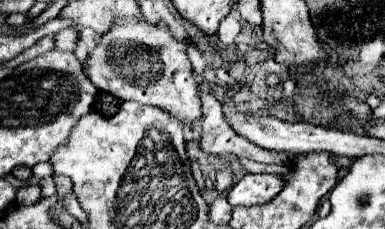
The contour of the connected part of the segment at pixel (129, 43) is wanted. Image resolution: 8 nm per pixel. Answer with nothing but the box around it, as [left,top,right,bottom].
[86,18,202,124]

